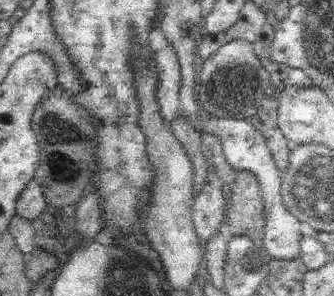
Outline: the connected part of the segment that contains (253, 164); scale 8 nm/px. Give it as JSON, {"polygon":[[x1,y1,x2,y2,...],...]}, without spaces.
{"polygon":[[218,118,216,126,218,126,216,136,220,138,222,152,224,152,224,158,220,162,222,170,226,174,250,170,258,178,260,192,262,192,262,202,264,202,264,240,260,242,262,248,274,260,300,258,300,238,302,238,300,220,296,216,292,216,292,212,282,202,282,172,276,168,276,164,270,156,270,148,266,146,266,140,264,140,262,132,256,130,252,126,252,120,248,120,248,118,244,118,244,120]]}

